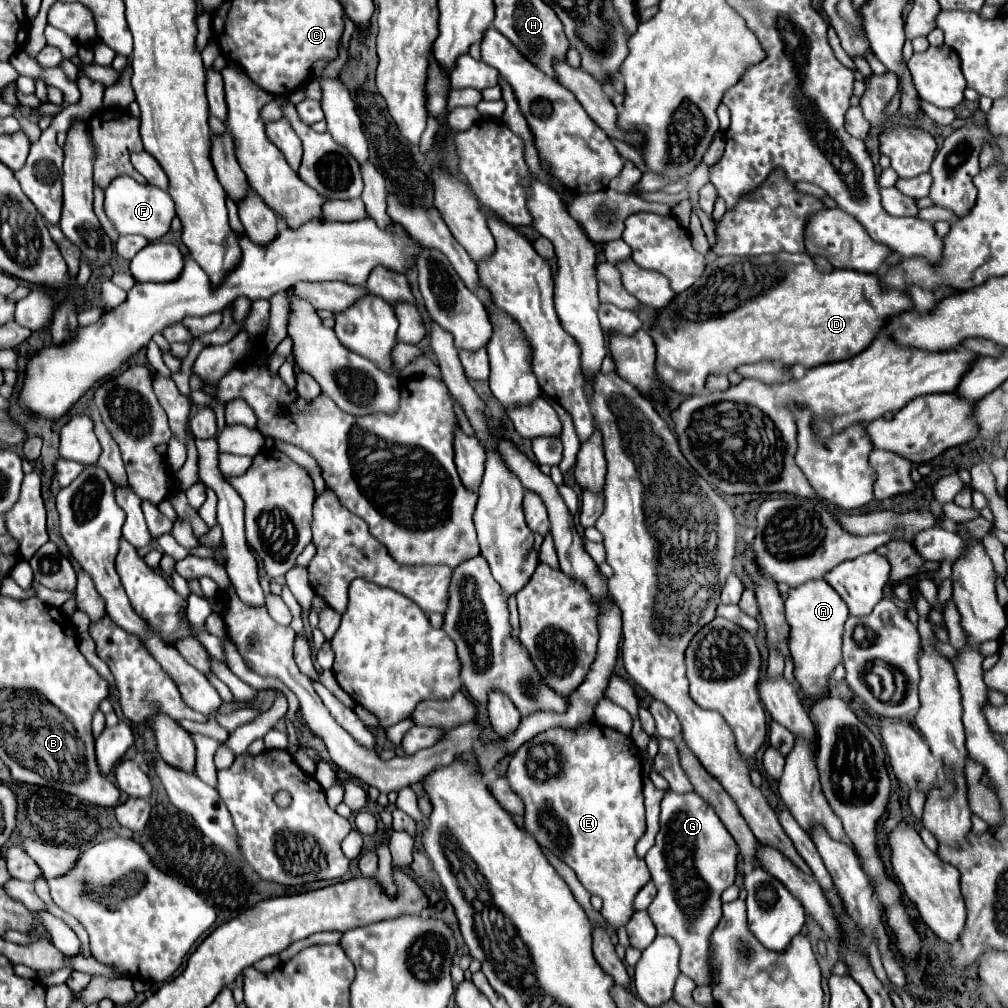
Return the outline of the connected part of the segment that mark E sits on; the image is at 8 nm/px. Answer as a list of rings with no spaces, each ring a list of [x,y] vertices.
[[[582,724],[578,726],[576,730],[568,730],[568,728],[552,728],[552,730],[546,730],[542,732],[540,736],[534,736],[532,740],[528,740],[526,744],[522,744],[514,754],[512,754],[512,760],[510,760],[510,766],[508,766],[508,772],[506,772],[506,778],[510,782],[510,788],[522,798],[524,802],[524,826],[526,830],[536,838],[538,844],[550,848],[562,862],[566,862],[578,876],[578,880],[584,884],[584,888],[590,892],[590,894],[598,894],[602,900],[604,900],[604,906],[602,906],[602,916],[606,922],[610,922],[610,926],[618,928],[618,926],[624,926],[632,914],[634,914],[634,898],[638,894],[638,890],[650,880],[650,872],[648,872],[648,866],[644,864],[642,858],[636,856],[634,852],[634,846],[636,842],[642,838],[642,834],[646,832],[646,820],[644,820],[644,798],[642,798],[642,758],[640,758],[640,752],[634,744],[634,740],[630,736],[624,736],[612,728],[604,728],[600,724]]]

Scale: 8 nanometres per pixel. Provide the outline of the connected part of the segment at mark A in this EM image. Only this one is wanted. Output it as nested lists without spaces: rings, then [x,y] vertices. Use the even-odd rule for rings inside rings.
[[[810,580],[802,586],[796,586],[788,592],[784,602],[786,606],[786,620],[790,624],[790,652],[794,658],[794,676],[804,694],[822,698],[826,692],[826,682],[836,664],[840,662],[840,648],[842,648],[842,634],[844,622],[848,620],[848,606],[838,596],[834,588],[826,584],[826,580]]]

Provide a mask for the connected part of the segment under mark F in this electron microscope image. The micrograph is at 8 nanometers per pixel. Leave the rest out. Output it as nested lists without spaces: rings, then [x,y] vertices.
[[[120,176],[112,180],[112,184],[106,188],[104,212],[118,234],[142,234],[150,242],[162,238],[170,230],[170,222],[176,216],[174,202],[164,190],[150,184],[142,186],[134,178],[128,178],[128,176]]]

